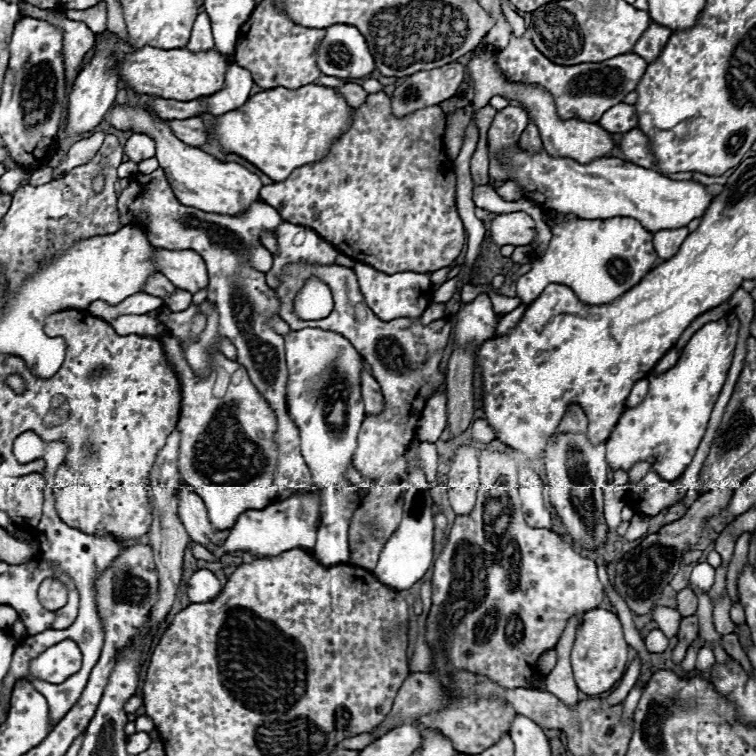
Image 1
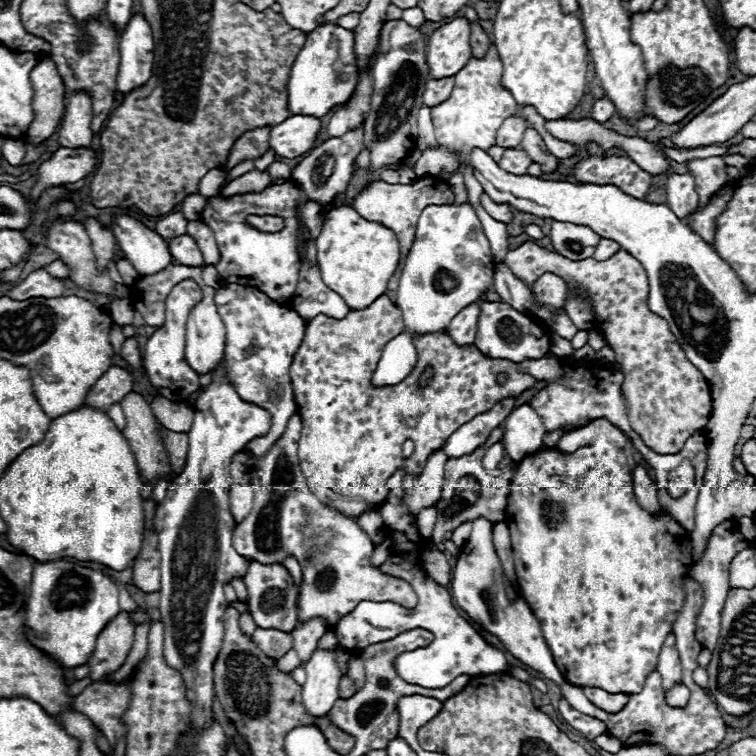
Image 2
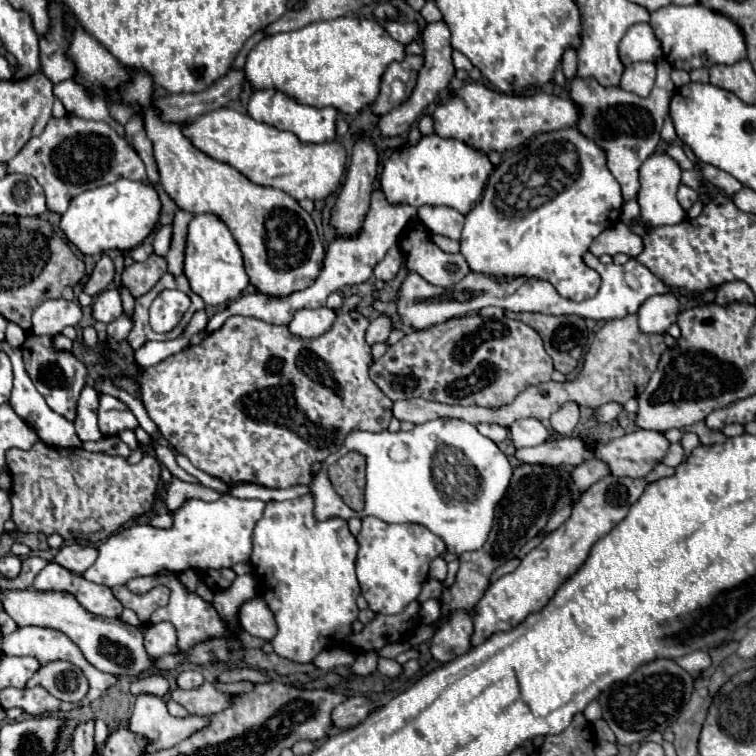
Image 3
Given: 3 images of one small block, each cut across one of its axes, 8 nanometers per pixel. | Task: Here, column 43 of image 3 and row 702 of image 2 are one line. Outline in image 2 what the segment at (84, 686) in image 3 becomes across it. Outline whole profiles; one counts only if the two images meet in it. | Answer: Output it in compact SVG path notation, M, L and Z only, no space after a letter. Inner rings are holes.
M678 684L676 688L672 688L668 694L666 694L666 704L668 706L684 706L690 698L690 690L684 686L684 684Z

